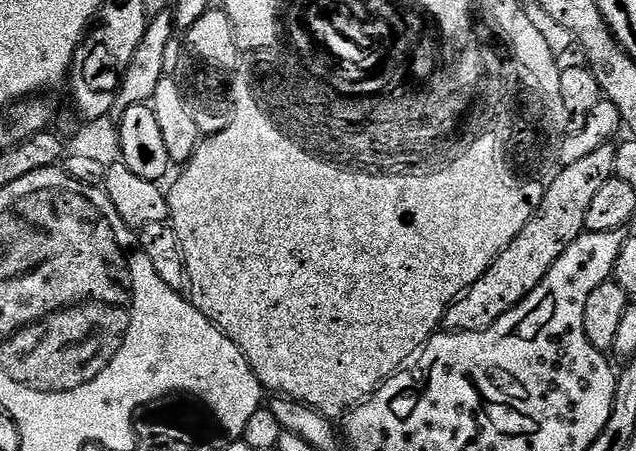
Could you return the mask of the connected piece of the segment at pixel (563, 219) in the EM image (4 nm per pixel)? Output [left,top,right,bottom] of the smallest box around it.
[443,143,617,333]

